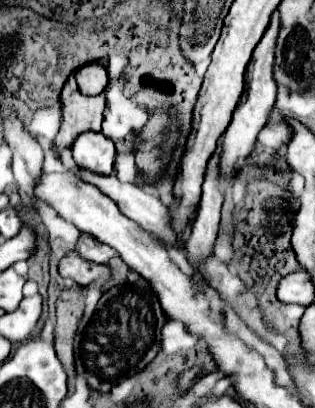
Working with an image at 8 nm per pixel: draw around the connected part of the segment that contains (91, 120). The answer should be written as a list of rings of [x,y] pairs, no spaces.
[[[70,75],[62,89],[60,103],[62,103],[62,125],[52,143],[52,149],[56,155],[68,149],[80,133],[100,131],[102,109],[104,109],[106,97],[104,93],[94,95],[94,97],[82,95],[76,87],[74,75]]]

